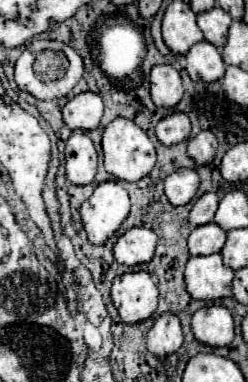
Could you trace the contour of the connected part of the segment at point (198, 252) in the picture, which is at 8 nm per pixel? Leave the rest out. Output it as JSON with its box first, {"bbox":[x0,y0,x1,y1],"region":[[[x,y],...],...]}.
{"bbox":[189,224,227,256],"region":[[[203,224],[191,230],[189,234],[189,252],[191,256],[207,256],[213,252],[219,252],[227,240],[227,232],[215,224]]]}

